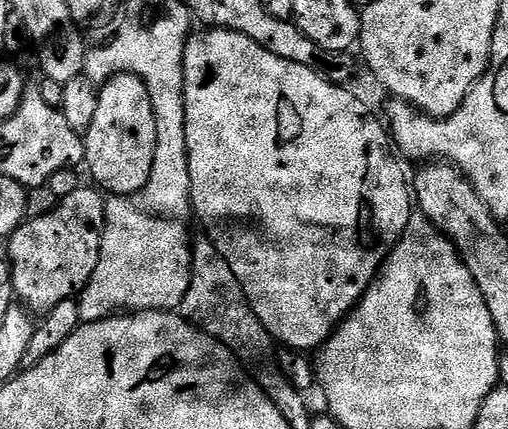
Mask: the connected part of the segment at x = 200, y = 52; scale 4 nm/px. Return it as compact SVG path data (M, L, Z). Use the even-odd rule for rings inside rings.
M208 28L203 32L205 34L199 34L199 32L193 33L188 39L188 45L184 48L186 148L188 149L190 188L192 189L191 209L193 211L196 210L197 216L200 217L201 224L208 229L205 230L207 237L212 239L212 243L218 248L218 252L222 252L222 256L226 260L226 264L230 264L234 276L238 276L238 280L242 284L242 288L248 297L249 304L252 305L254 312L258 316L258 320L262 320L262 324L266 327L268 333L272 335L273 339L275 339L281 347L297 352L309 352L308 350L313 350L313 352L319 351L332 333L336 331L336 327L352 313L353 308L369 293L370 287L376 282L376 273L380 271L381 264L387 260L388 253L399 244L401 236L406 232L408 222L412 219L414 213L414 194L410 189L409 179L408 182L404 179L404 170L396 163L397 155L390 149L390 134L386 129L385 123L381 121L381 119L379 122L379 120L368 111L367 104L364 103L358 95L351 94L351 89L335 86L335 84L326 81L322 76L318 76L318 72L310 72L310 68L302 68L302 64L294 64L294 60L282 60L282 56L274 56L274 52L266 52L266 48L262 48L262 44L250 40L250 36L242 36L233 30L218 30L215 28Z

